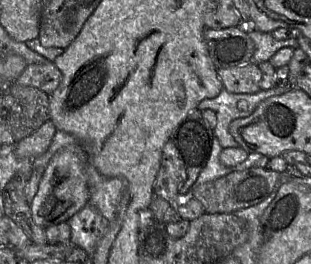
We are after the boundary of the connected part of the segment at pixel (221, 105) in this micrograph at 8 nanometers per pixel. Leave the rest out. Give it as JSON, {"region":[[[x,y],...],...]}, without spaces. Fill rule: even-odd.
{"region":[[[287,83],[268,90],[261,89],[254,94],[236,94],[228,92],[223,87],[218,96],[202,100],[197,108],[200,111],[213,110],[217,116],[217,124],[213,129],[214,136],[223,148],[237,148],[239,144],[229,132],[230,123],[235,119],[250,116],[264,100],[280,96],[291,89],[292,87]]]}

